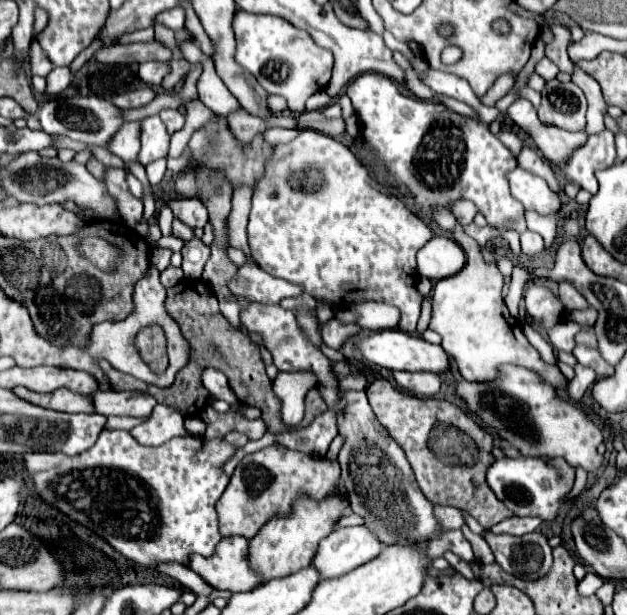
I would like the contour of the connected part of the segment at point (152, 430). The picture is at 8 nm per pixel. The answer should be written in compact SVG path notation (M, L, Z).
M158 403L153 409L151 419L133 427L129 433L141 445L161 445L171 437L189 435L184 428L184 419L185 416L179 412L179 409L171 409L167 405Z

